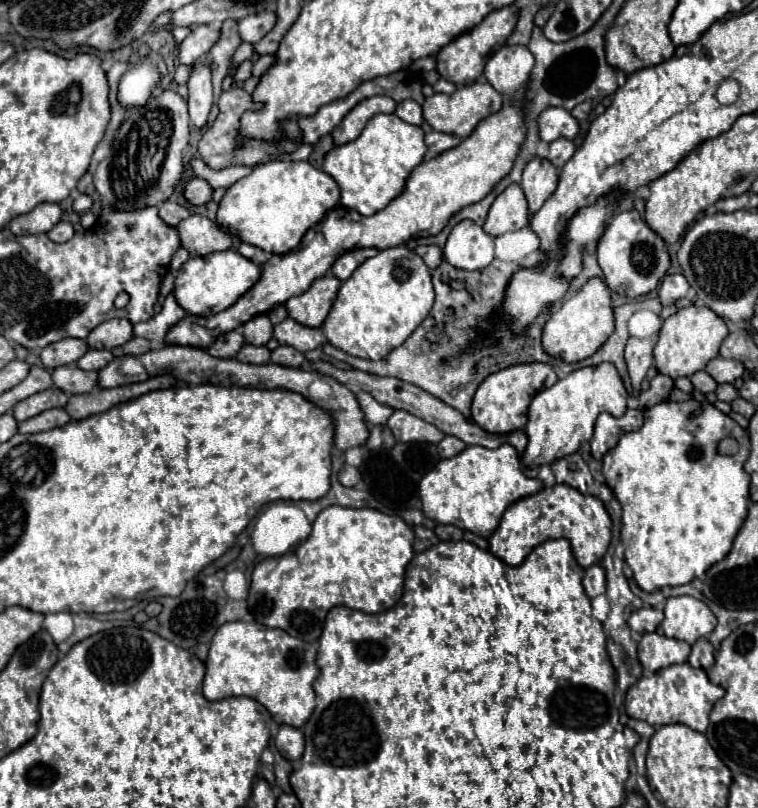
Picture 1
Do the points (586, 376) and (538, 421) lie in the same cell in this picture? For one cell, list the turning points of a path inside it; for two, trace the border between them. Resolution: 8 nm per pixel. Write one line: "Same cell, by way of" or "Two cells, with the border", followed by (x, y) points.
Same cell, by way of (566, 418)

